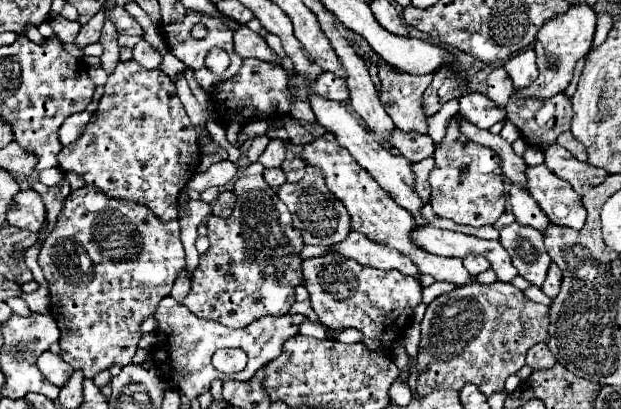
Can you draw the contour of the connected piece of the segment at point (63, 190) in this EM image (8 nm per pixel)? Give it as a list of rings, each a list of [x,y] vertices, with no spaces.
[[[62,179],[59,184],[54,186],[35,182],[33,190],[41,194],[41,198],[45,202],[45,208],[47,208],[47,222],[49,222],[49,226],[45,230],[45,236],[47,236],[53,230],[53,226],[55,226],[57,214],[63,209],[63,202],[65,202],[65,198],[71,193],[71,187],[65,179]]]

